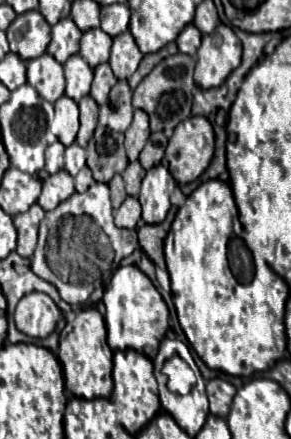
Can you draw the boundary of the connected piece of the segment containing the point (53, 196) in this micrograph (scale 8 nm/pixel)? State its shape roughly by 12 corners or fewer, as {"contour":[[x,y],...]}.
{"contour":[[65,169],[43,179],[37,203],[51,211],[75,193],[75,181]]}

